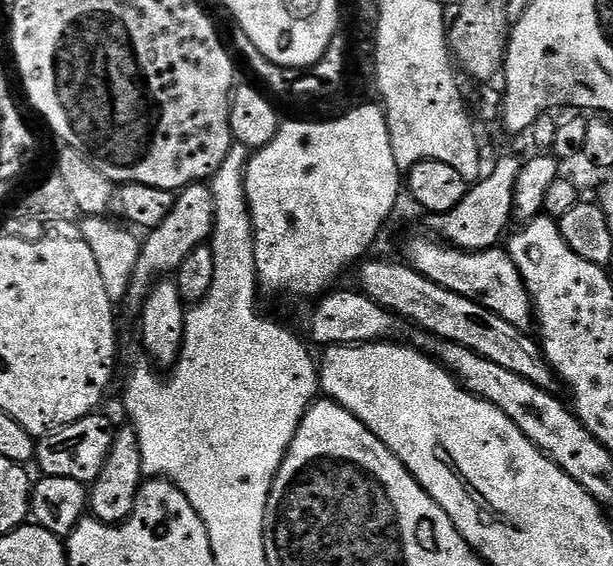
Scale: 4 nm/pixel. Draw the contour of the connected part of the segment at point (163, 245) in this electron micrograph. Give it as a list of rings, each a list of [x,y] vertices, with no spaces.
[[[193,183],[177,192],[174,208],[158,227],[149,232],[147,239],[141,240],[139,261],[136,263],[134,276],[131,279],[129,298],[145,300],[150,288],[169,273],[177,272],[184,257],[192,249],[203,246],[211,238],[214,229],[214,198],[206,183]]]

